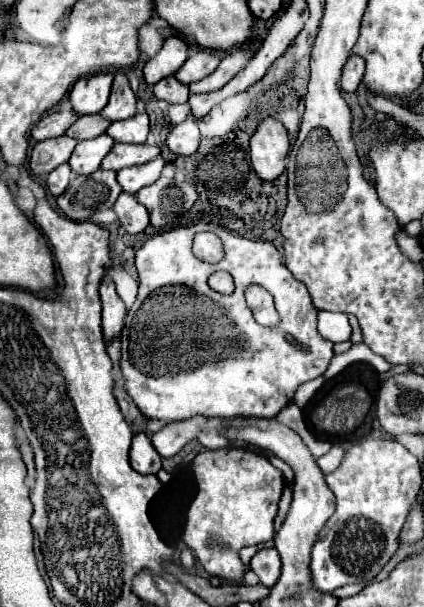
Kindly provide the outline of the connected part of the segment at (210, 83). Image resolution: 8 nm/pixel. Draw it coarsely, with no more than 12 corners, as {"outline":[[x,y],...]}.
{"outline":[[250,53],[224,55],[212,75],[190,85],[190,93],[222,89],[246,67]]}

